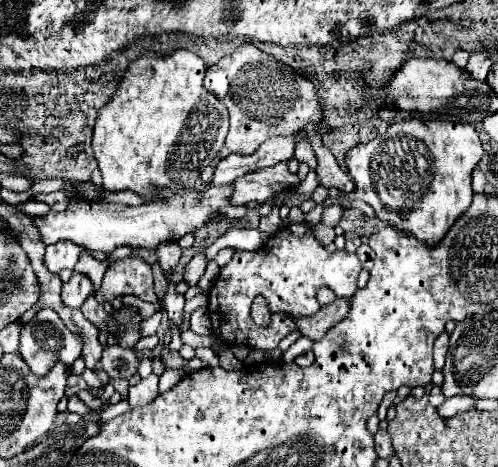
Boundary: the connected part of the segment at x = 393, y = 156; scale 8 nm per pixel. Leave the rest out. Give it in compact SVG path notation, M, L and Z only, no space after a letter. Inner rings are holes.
M408 118L390 124L372 142L354 146L346 154L346 166L356 182L356 196L368 202L380 220L434 244L470 206L474 194L470 174L482 152L472 124Z

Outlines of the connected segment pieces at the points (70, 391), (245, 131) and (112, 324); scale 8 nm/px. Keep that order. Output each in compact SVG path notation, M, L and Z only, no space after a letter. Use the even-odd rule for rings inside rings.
M70 374L67 380L65 394L68 397L71 397L71 396L77 395L77 393L81 390L88 390L91 392L92 395L103 393L101 388L89 387L80 375Z
M250 42L238 46L232 54L220 58L214 66L210 66L204 78L204 86L220 102L224 102L230 112L230 130L226 142L212 164L202 170L204 182L210 182L218 160L222 160L224 156L232 152L252 154L270 136L298 134L306 124L318 124L324 116L324 104L316 94L318 90L314 82L302 72L258 50Z
M124 304L122 308L114 308L108 314L106 320L106 328L108 334L116 334L116 344L120 348L134 348L136 342L140 340L140 324L142 324L142 316L138 308L132 308L128 304Z

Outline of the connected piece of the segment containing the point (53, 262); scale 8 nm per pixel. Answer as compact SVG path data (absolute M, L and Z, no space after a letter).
M68 240L58 242L58 244L50 244L46 248L46 256L44 256L46 268L50 268L50 272L54 272L54 274L60 272L62 268L74 270L82 252L86 252L86 248L82 248L80 244L70 244Z

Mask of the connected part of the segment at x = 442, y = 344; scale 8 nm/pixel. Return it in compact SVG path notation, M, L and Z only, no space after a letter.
M442 334L442 336L438 336L436 346L434 346L434 364L436 364L436 370L442 370L442 366L444 366L446 350L448 350L448 336Z

